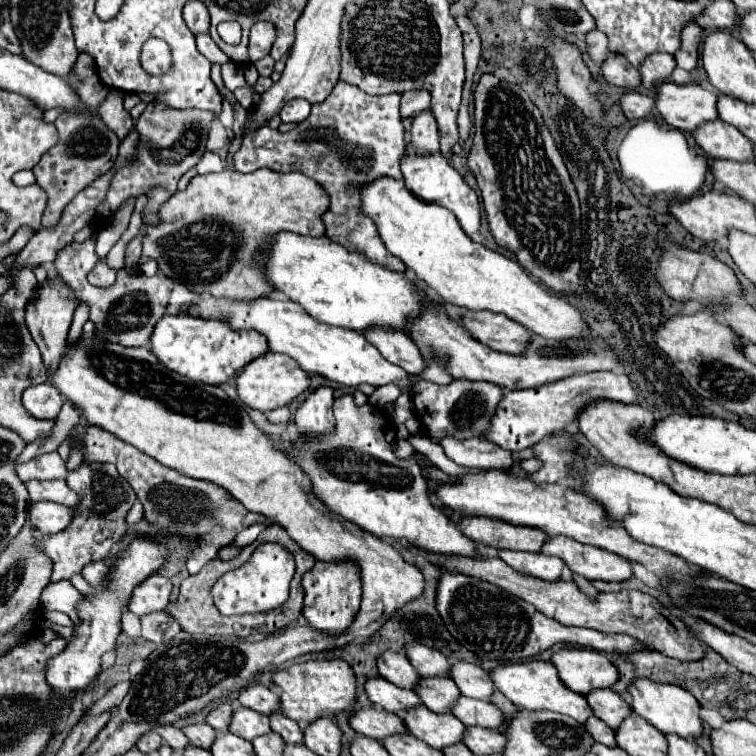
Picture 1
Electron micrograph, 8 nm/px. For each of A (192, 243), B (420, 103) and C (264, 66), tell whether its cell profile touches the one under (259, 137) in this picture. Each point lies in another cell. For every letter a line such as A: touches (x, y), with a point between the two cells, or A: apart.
A: touches (292, 172)
B: touches (399, 108)
C: apart

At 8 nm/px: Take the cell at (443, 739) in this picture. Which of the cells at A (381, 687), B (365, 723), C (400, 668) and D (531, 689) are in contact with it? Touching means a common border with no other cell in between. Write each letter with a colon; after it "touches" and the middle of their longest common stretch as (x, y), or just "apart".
A: touches (408, 708)
B: touches (403, 722)
C: apart
D: apart

